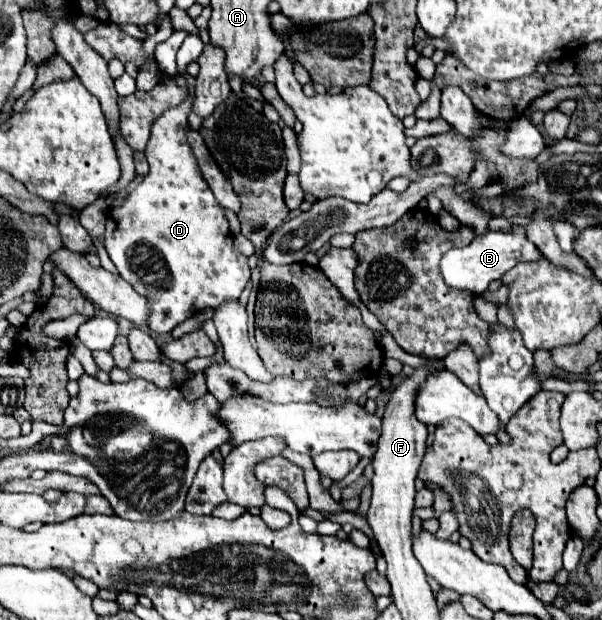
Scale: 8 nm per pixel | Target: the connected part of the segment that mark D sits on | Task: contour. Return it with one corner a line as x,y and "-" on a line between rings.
188,36
176,54
176,86
184,86
186,102
166,110
152,124
152,134
148,146
144,150
146,160
150,164
148,176
134,188
134,192
126,198
120,208
112,208
106,220
106,250
120,276
144,298
148,298
148,328
156,334
172,332
180,322
196,314
198,310
218,310
224,302
236,300
250,280
248,258
238,254
234,248
234,238
230,234
230,226
226,220
226,210
216,202
212,190
204,182
200,168
196,166
196,158
186,138
188,114
192,108
192,94
188,90
186,66
198,60
204,44
198,36

